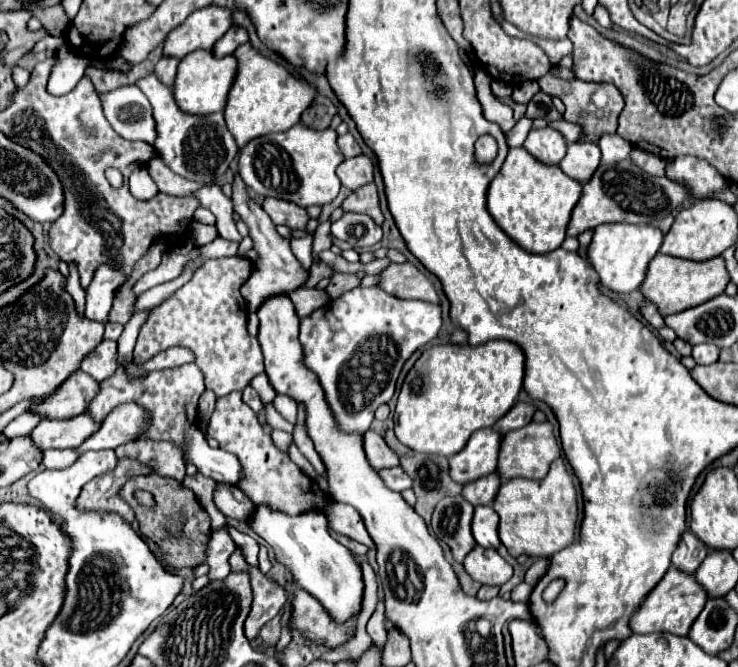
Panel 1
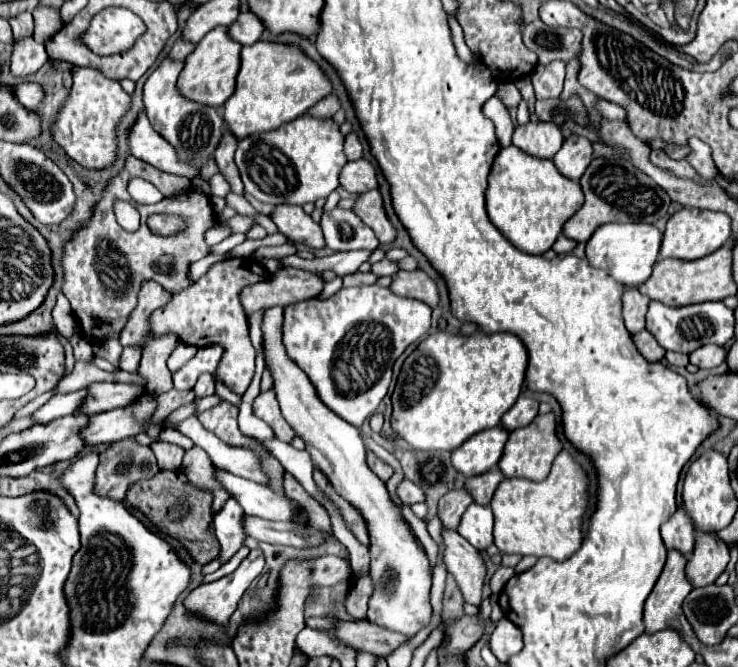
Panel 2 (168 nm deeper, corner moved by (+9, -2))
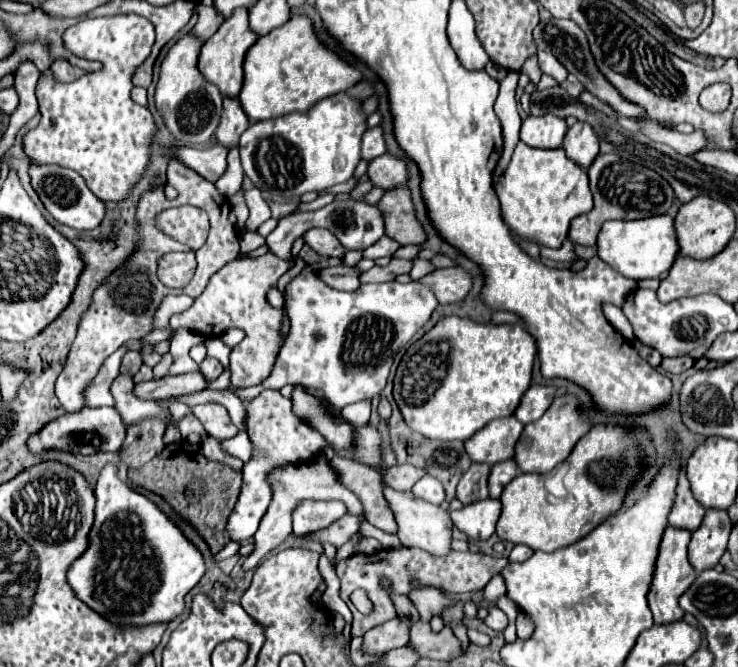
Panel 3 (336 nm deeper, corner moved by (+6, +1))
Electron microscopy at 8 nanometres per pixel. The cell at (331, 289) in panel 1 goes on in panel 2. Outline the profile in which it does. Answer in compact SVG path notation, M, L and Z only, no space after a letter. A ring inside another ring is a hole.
M353 273L343 277L343 287L357 287L357 285L373 285L379 277L375 273Z

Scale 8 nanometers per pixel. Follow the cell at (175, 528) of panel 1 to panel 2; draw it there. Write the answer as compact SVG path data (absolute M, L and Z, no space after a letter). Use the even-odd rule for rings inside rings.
M183 469L159 471L149 481L137 481L127 491L127 501L145 513L163 533L179 539L193 559L201 565L213 561L219 555L219 541L213 533L213 493L189 483Z

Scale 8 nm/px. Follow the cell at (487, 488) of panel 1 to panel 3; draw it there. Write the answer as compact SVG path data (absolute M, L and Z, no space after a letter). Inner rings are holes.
M506 460L506 462L498 462L492 466L490 476L488 476L488 492L490 498L500 498L502 488L518 474L518 466L514 460Z

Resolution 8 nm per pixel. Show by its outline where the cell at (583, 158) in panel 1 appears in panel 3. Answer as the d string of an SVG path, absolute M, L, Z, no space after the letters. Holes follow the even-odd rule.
M576 122L564 136L564 152L580 168L588 168L598 154L598 138L590 124Z

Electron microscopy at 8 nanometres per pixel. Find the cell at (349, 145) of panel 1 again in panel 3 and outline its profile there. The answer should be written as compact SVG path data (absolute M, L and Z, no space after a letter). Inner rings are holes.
M368 128L362 138L362 158L372 160L376 156L382 156L386 152L384 138L382 138L382 128Z

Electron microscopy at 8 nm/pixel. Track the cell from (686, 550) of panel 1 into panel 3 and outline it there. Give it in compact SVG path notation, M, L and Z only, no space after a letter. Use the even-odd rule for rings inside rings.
M682 468L680 478L678 478L678 486L676 486L676 502L674 502L674 508L668 516L668 524L674 528L696 532L704 514L706 514L706 510L692 498L690 484L688 484L686 472Z

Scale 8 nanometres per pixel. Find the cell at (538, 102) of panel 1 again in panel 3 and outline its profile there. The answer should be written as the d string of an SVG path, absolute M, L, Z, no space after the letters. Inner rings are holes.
M528 58L528 60L524 62L524 66L522 66L522 72L530 78L530 82L532 82L532 84L538 84L538 80L540 80L540 76L542 76L542 72L540 72L540 68L538 68L536 58Z

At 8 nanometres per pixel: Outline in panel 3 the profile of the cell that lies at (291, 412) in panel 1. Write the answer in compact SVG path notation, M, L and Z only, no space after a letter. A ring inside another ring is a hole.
M264 390L254 400L246 404L248 412L248 436L254 442L254 456L252 460L242 468L242 488L238 494L238 502L232 508L232 514L228 516L228 534L234 542L244 542L254 536L258 530L258 524L262 516L266 514L266 508L272 498L272 490L266 482L266 474L274 466L286 466L286 464L300 464L308 462L318 456L320 448L326 446L326 440L312 430L308 424L304 424L300 418L292 412L292 402L284 398L278 390Z

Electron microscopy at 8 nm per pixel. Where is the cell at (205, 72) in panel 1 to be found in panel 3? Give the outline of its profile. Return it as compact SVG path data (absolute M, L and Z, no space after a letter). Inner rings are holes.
M238 8L228 20L222 22L222 26L216 30L216 34L212 38L208 38L200 50L200 58L198 58L198 70L204 76L206 82L214 84L222 96L228 98L236 98L240 88L242 88L242 62L246 56L246 50L258 40L258 36L248 28L248 10Z

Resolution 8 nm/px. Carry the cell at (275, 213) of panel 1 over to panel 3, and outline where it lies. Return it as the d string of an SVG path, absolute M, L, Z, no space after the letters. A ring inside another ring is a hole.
M316 228L316 230L308 230L304 236L304 242L318 254L322 256L336 256L342 258L342 254L346 252L340 242L336 240L336 236L332 236L328 230L324 228Z

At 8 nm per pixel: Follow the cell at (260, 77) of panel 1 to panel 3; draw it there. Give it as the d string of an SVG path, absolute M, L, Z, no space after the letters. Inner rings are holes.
M294 16L250 46L244 60L244 86L238 100L250 122L272 120L292 112L308 112L312 104L348 90L360 78L362 74L356 68L348 66L318 42L310 18Z

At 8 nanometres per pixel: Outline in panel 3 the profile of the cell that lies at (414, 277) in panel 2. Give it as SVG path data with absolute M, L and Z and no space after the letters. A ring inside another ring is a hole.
M442 268L420 278L420 284L428 286L440 304L452 304L468 294L472 278L462 268Z

